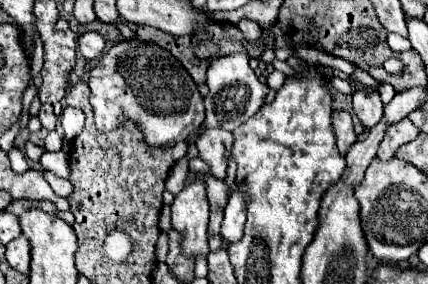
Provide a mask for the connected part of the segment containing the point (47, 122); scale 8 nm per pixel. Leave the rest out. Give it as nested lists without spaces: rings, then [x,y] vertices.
[[[42,104],[42,106],[40,106],[38,120],[40,120],[42,128],[46,128],[46,130],[54,130],[54,128],[56,128],[56,116],[54,116],[50,104]]]

